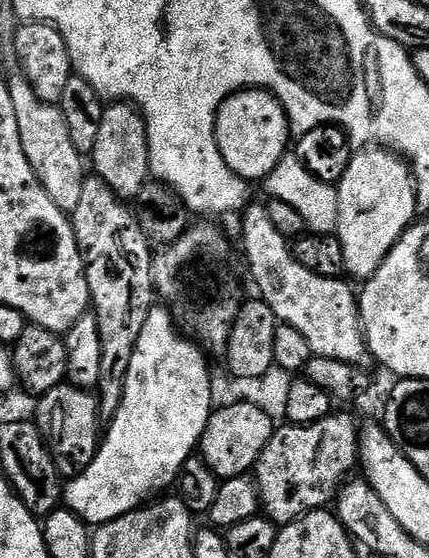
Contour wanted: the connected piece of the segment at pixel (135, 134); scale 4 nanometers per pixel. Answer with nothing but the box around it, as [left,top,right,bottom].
[89,103,151,198]

